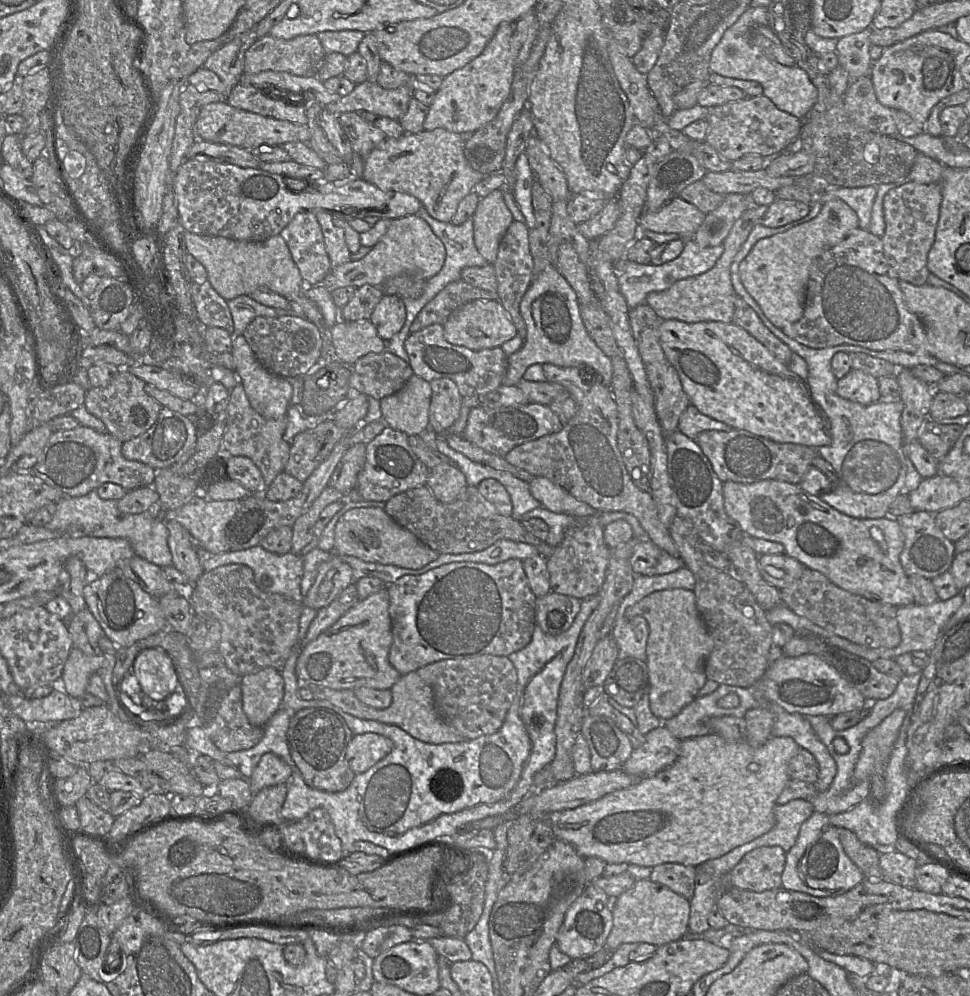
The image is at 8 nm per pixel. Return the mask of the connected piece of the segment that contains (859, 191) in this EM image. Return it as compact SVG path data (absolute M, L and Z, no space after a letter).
M825 185L825 192L830 192L830 200L838 198L846 202L856 212L859 219L859 227L869 230L878 186L846 188Z

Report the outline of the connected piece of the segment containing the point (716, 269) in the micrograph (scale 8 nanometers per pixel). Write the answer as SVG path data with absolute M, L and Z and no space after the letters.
M751 204L736 220L723 242L724 250L721 257L710 270L694 277L679 280L667 290L649 293L646 297L646 303L663 320L680 320L686 323L711 321L731 323L735 309L734 302L738 295L732 286L730 267L753 227L761 223L768 207L767 205Z

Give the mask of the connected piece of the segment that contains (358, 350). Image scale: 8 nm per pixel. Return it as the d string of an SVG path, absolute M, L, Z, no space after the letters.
M339 320L329 329L330 340L334 347L335 359L350 365L369 353L386 351L386 342L378 335L370 320L345 321Z

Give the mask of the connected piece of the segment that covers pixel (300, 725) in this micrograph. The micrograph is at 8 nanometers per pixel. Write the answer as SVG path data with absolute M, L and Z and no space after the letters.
M310 707L292 714L287 730L289 750L308 786L334 793L351 784L356 773L349 767L345 752L352 736L345 720L331 709Z

